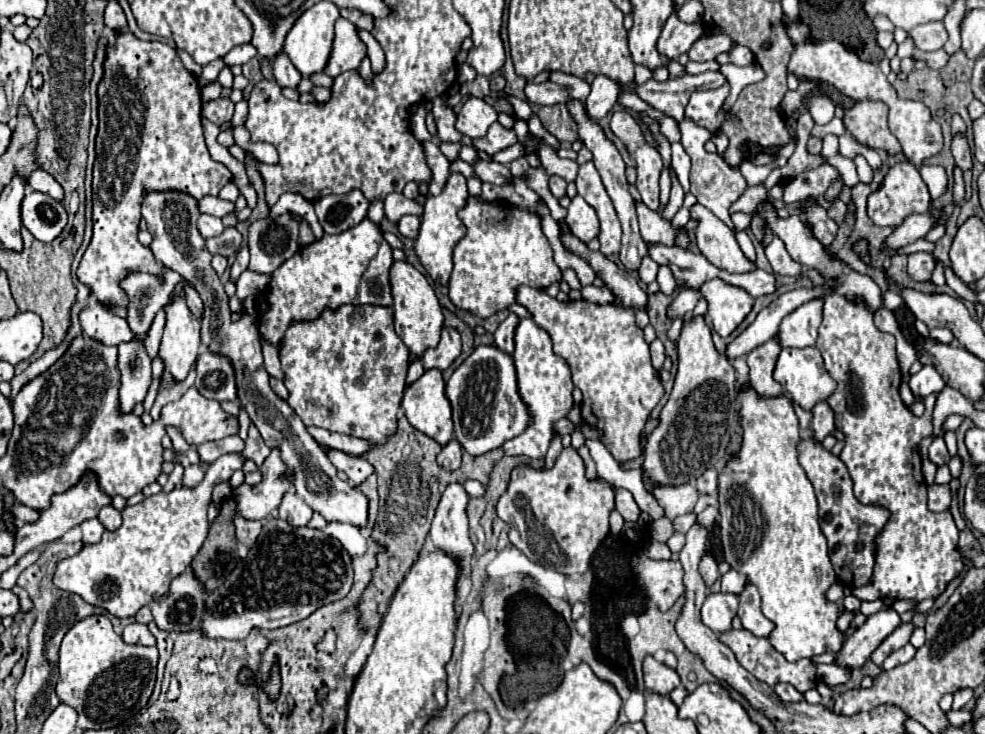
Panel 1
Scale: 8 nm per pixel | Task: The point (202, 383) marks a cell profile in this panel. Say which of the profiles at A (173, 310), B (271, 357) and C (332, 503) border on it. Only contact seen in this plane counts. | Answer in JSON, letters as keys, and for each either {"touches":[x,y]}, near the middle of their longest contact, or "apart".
{"A":{"touches":[197,355]},"B":"apart","C":{"touches":[230,364]}}

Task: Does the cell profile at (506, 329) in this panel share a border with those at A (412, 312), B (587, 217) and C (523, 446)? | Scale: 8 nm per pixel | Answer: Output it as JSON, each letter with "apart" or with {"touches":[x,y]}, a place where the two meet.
{"A":"apart","B":"apart","C":{"touches":[513,336]}}

